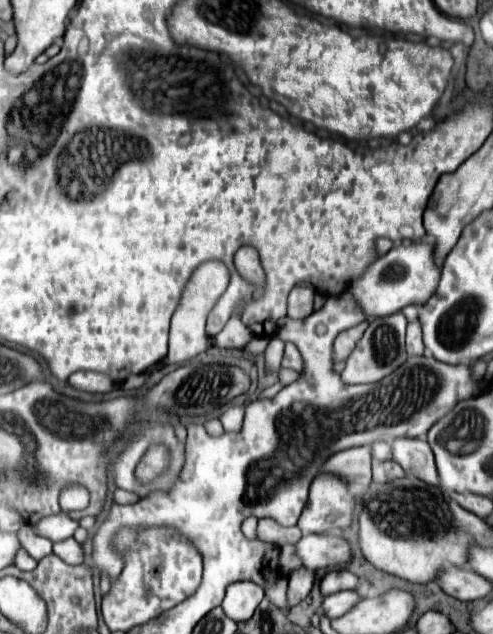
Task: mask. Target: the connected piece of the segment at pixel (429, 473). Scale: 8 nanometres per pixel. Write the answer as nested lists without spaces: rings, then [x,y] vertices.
[[[395,438],[391,442],[393,462],[397,462],[407,474],[421,478],[423,482],[437,484],[437,468],[433,452],[425,438]]]

